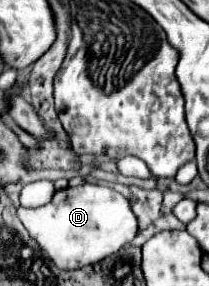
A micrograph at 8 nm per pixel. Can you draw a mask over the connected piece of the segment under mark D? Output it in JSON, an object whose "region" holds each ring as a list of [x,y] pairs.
{"region":[[[77,185],[57,191],[49,205],[39,209],[17,209],[19,221],[59,269],[81,269],[117,253],[137,235],[137,217],[129,201],[103,185]]]}

